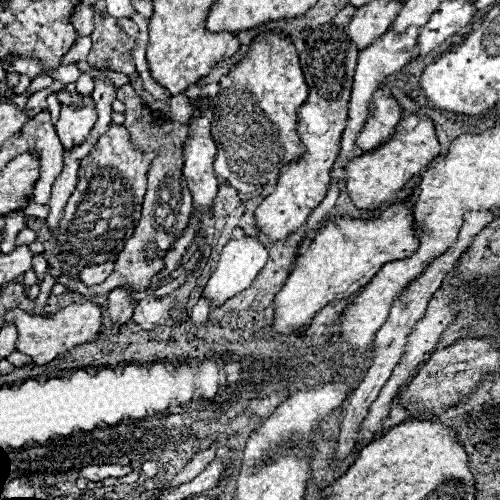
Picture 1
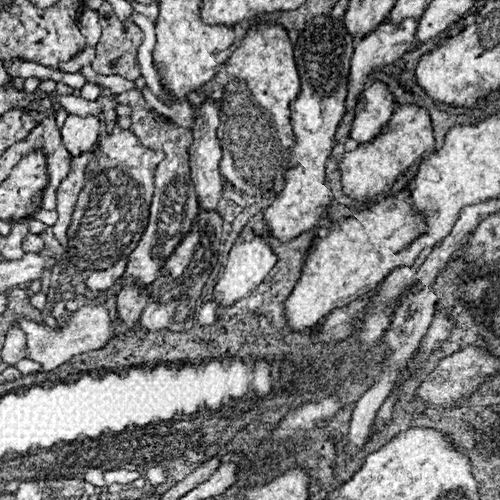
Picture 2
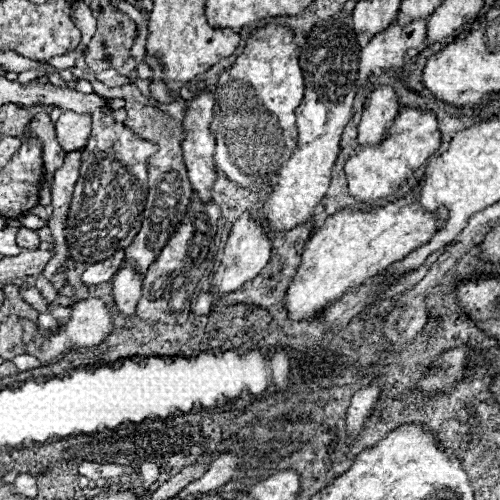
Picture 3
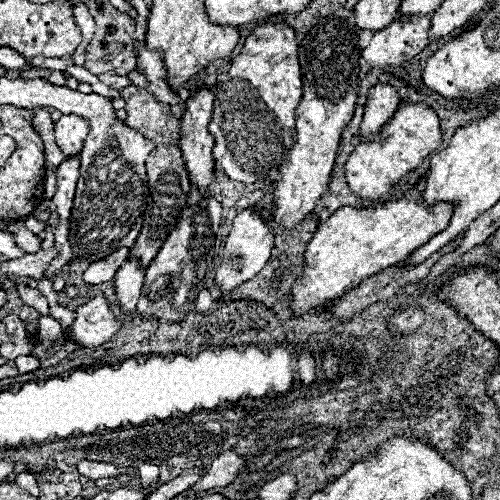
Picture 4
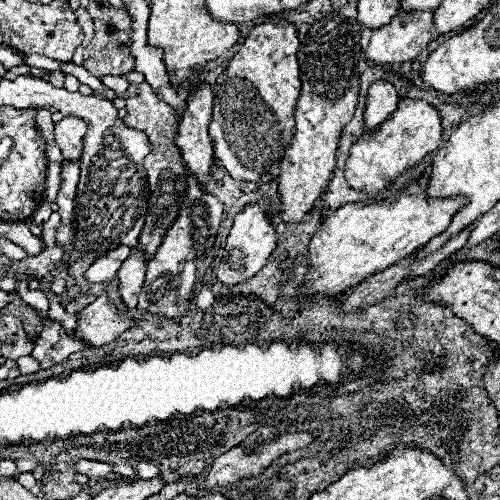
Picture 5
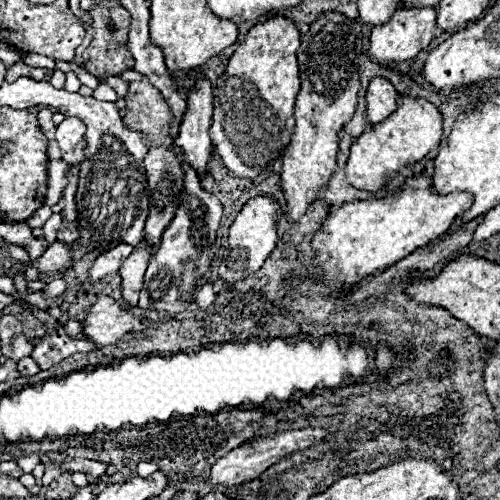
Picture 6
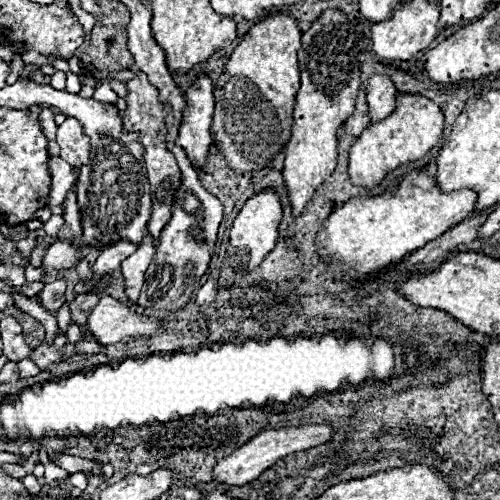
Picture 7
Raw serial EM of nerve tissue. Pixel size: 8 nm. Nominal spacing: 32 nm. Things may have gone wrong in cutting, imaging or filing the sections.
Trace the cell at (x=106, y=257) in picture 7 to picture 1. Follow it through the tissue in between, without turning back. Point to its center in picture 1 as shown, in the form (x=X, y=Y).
(x=92, y=275)

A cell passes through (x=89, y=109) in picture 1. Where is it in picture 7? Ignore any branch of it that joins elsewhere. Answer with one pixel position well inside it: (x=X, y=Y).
(x=75, y=144)

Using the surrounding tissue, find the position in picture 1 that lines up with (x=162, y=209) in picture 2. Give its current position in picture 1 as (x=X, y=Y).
(x=156, y=203)

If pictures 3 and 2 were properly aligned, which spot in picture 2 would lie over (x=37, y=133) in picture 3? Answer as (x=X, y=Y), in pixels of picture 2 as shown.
(x=43, y=139)

